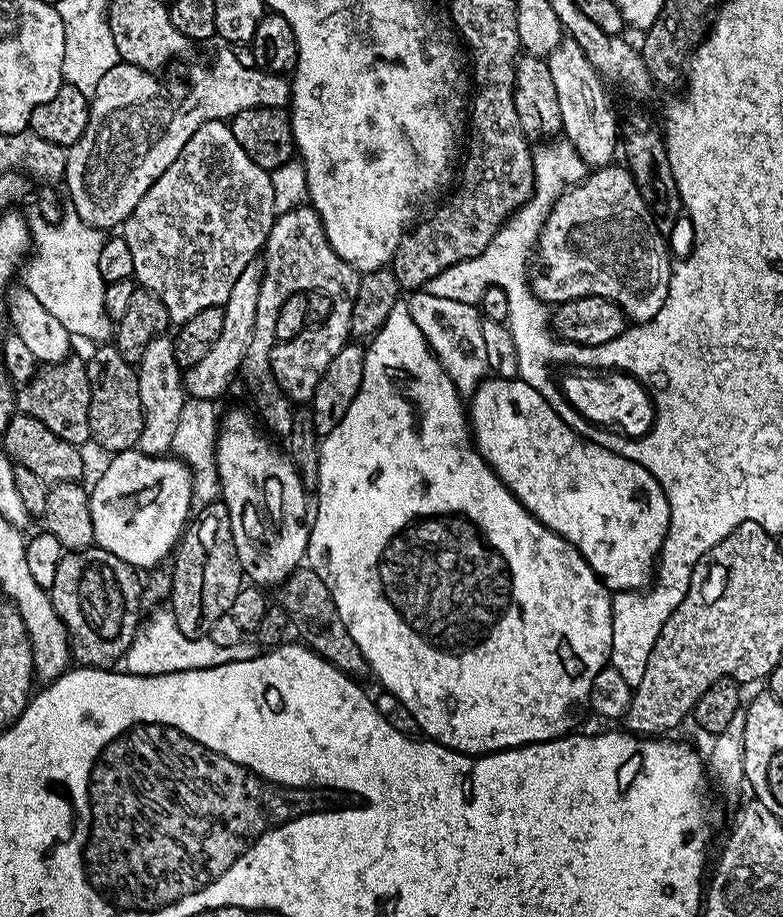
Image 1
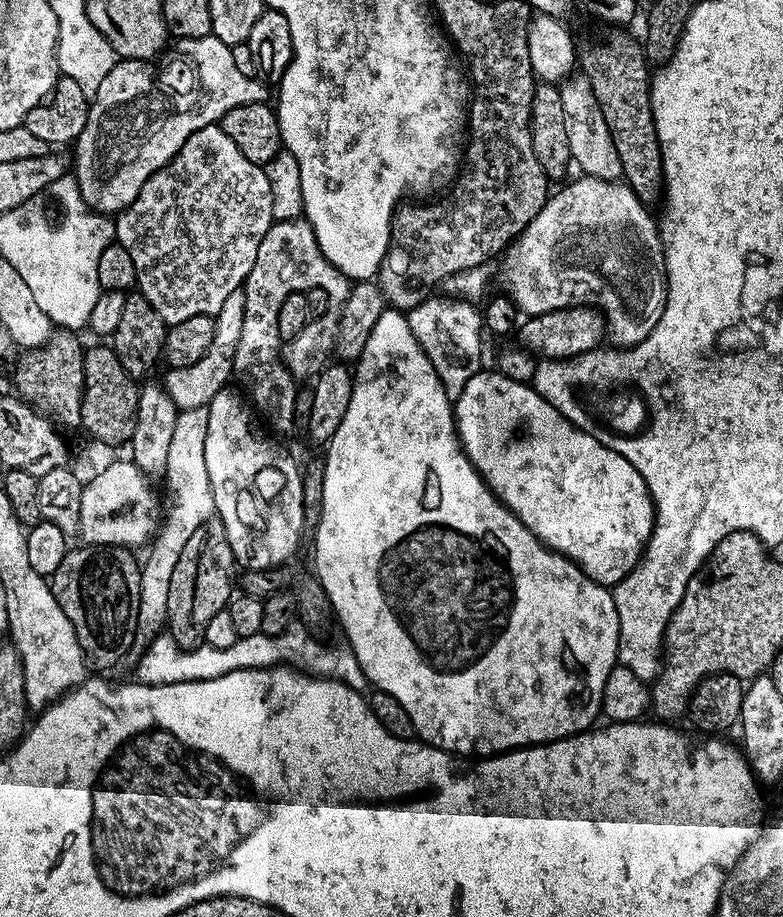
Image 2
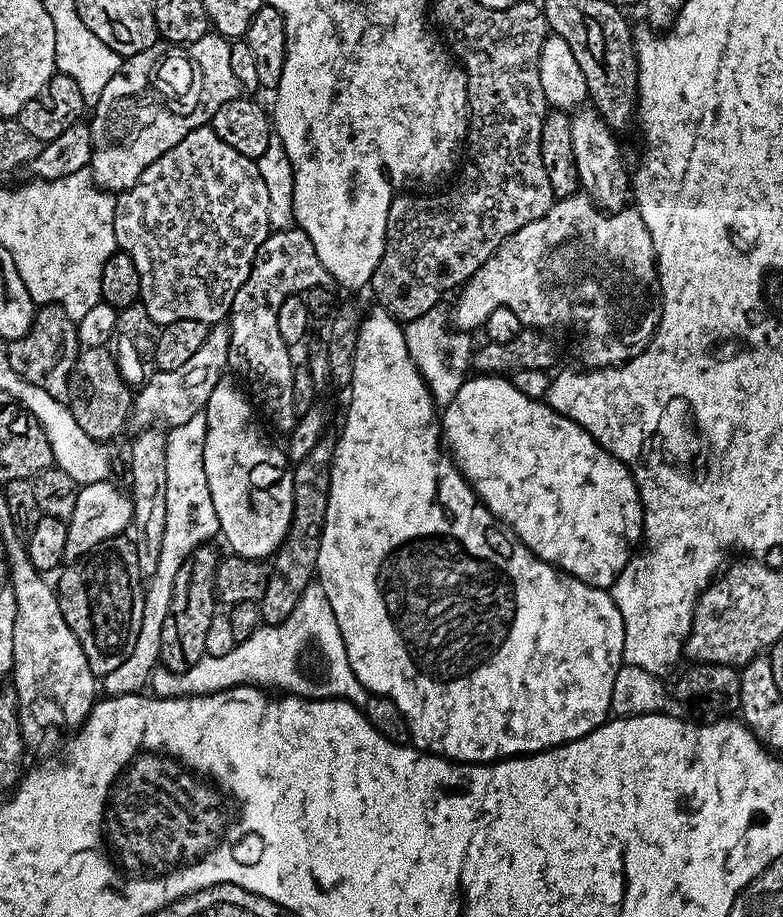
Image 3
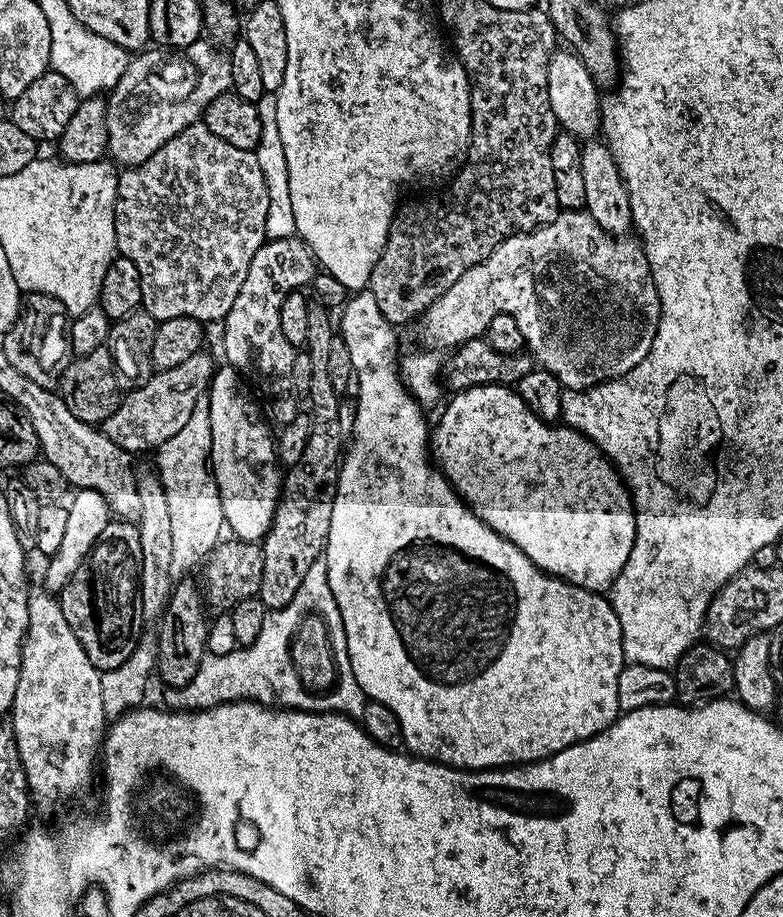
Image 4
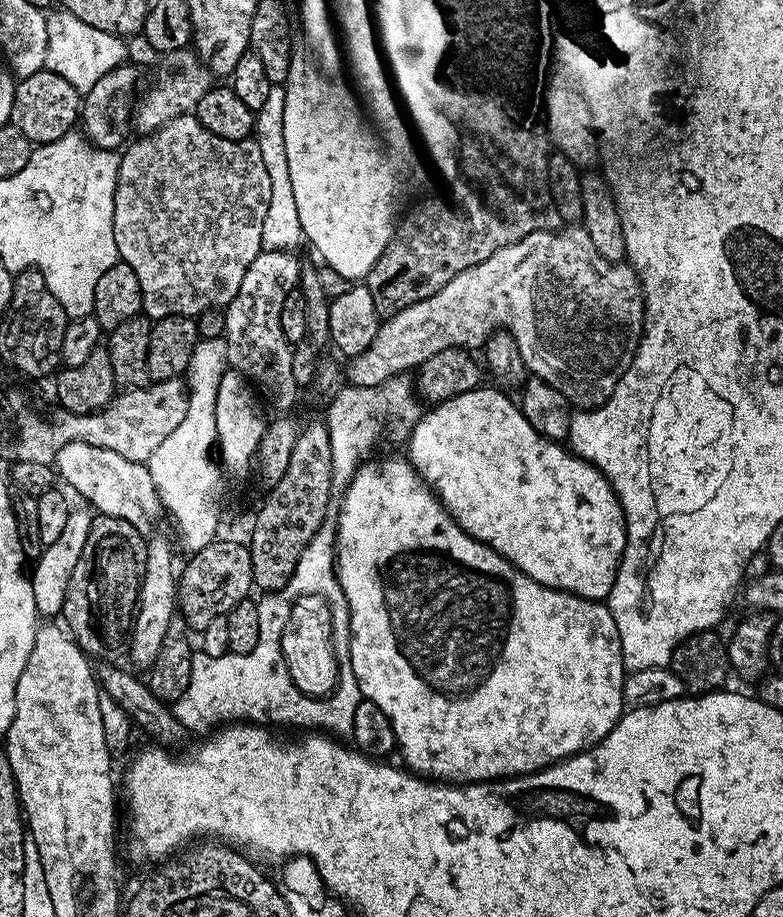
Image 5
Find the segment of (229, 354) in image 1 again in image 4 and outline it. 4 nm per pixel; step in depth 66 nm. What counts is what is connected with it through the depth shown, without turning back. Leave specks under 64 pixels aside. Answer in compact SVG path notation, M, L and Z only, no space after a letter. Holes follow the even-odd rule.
M201 350L194 354L194 358L182 362L182 366L174 366L174 370L156 372L142 387L131 389L121 399L118 410L114 410L114 414L104 420L104 435L125 454L159 449L189 421L190 414L194 413L197 404L207 393L213 371L211 354L208 350Z

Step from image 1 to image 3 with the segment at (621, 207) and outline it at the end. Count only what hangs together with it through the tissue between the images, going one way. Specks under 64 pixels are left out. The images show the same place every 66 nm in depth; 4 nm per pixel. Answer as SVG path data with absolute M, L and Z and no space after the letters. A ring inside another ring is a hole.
M586 194L575 196L562 196L553 203L551 210L542 218L522 226L513 236L500 243L496 253L480 267L472 277L459 289L460 297L456 300L456 309L450 312L450 320L457 329L479 329L489 318L492 311L498 307L509 307L514 310L524 326L537 330L553 330L552 328L565 328L576 335L576 356L581 360L585 369L593 368L618 368L626 361L634 359L638 354L646 350L648 343L656 332L660 321L660 279L656 276L656 255L654 254L654 242L650 242L650 230L646 230L646 222L642 222L639 212L635 207L623 208L620 212L605 212L603 208L596 207L592 199Z

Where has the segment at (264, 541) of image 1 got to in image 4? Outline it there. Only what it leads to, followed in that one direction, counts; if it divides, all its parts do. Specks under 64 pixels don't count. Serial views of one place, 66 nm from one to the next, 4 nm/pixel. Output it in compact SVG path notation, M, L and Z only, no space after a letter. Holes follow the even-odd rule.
M227 362L221 363L221 368L219 365L212 373L212 382L206 393L212 439L210 471L212 479L216 482L216 489L220 492L222 514L227 531L235 539L260 542L270 530L276 504L280 501L282 468L276 455L274 432L268 429L269 421L262 415L259 407L256 409L255 402L240 389L240 381L242 381L240 372Z

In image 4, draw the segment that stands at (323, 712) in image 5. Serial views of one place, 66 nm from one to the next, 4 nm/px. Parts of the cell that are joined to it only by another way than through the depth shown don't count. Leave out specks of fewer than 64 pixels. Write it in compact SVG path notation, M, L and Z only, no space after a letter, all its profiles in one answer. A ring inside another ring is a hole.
M318 559L310 566L310 570L306 570L306 574L302 578L302 586L298 586L298 594L294 594L294 598L290 598L290 602L286 602L286 606L271 609L265 615L262 622L262 634L258 634L258 638L253 644L237 647L235 652L226 654L225 656L213 656L206 658L198 666L198 670L192 673L190 682L181 688L168 688L165 691L164 700L169 709L183 710L185 712L194 712L206 708L213 708L225 702L235 702L237 700L250 700L265 706L279 706L284 710L295 710L297 712L338 712L345 716L360 718L364 715L364 706L366 697L364 692L358 686L358 678L354 678L354 670L350 666L350 658L348 657L348 647L346 646L346 634L342 626L342 614L338 610L338 602L334 602L334 594L330 594L330 582L326 578L326 566L323 559ZM304 606L322 606L326 612L326 618L330 618L330 628L332 628L332 636L334 636L334 644L338 650L338 658L340 658L340 668L342 668L342 692L334 696L332 702L316 702L306 698L300 690L294 690L294 676L292 676L292 668L286 656L286 636L294 626L294 616L292 614L300 614L304 610Z

